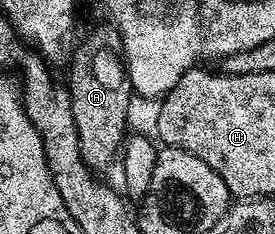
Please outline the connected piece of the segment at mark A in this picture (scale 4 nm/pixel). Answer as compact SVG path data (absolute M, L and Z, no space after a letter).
M106 23L91 30L85 42L79 45L72 50L73 62L69 65L67 80L71 115L75 115L79 135L79 151L89 169L100 171L112 165L114 168L127 136L125 124L129 121L129 104L135 101L129 70L123 60L121 33Z

